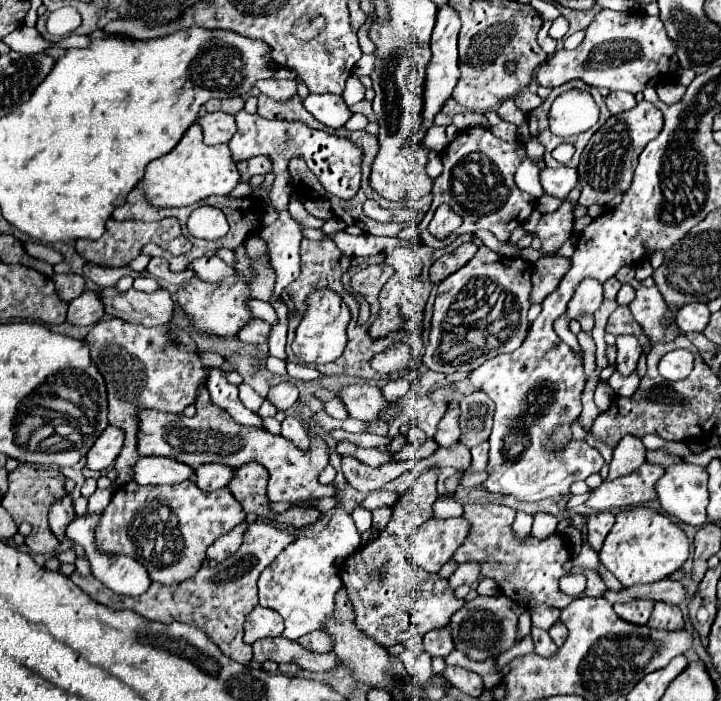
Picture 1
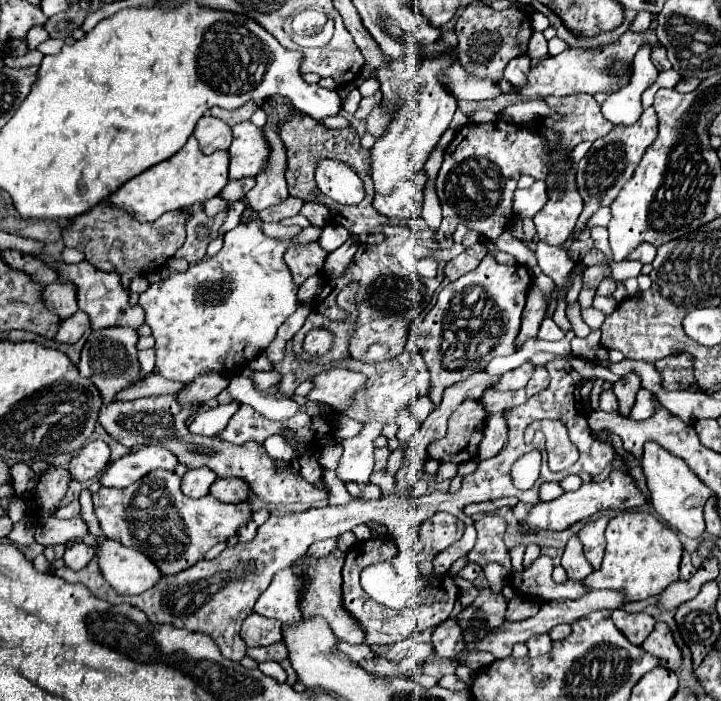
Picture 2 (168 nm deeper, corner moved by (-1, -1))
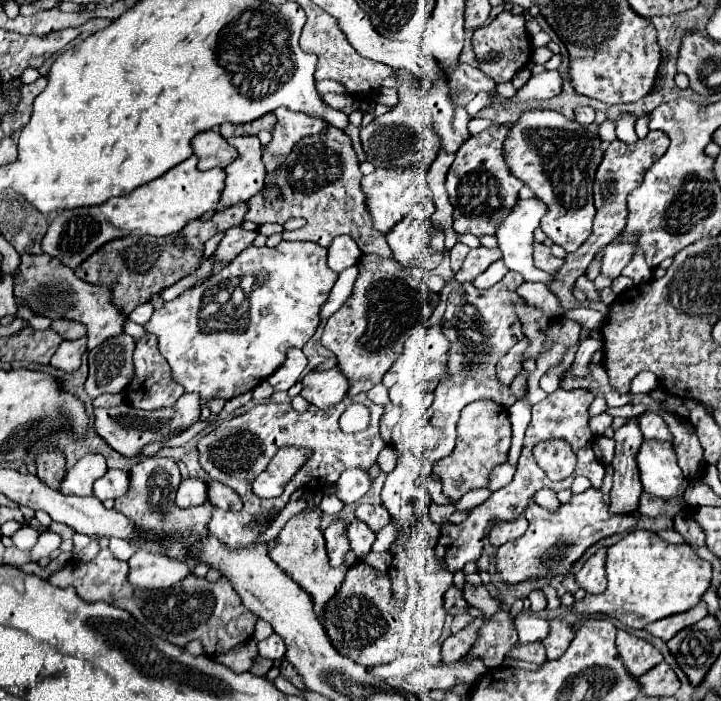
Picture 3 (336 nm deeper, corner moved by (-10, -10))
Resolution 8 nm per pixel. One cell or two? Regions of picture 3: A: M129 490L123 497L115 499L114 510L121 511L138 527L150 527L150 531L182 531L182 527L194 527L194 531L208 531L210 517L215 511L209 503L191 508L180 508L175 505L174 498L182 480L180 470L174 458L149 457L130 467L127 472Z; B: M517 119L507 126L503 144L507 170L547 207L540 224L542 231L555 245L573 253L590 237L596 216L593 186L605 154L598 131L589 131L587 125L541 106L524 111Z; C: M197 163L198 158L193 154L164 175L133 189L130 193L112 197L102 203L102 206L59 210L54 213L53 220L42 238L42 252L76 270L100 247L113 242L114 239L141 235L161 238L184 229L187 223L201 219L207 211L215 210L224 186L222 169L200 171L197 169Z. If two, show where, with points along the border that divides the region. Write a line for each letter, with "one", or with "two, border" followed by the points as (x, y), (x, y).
A: one
B: one
C: one

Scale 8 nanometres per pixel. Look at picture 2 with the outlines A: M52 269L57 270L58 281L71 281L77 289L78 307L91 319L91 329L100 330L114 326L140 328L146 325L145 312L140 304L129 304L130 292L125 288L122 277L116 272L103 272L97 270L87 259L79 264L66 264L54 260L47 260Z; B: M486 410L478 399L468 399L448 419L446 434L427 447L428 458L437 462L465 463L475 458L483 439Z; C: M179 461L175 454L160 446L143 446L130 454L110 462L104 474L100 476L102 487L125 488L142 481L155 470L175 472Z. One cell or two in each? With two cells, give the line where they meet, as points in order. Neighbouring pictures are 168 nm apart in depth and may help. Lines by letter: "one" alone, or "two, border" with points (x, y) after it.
A: one
B: one
C: one

